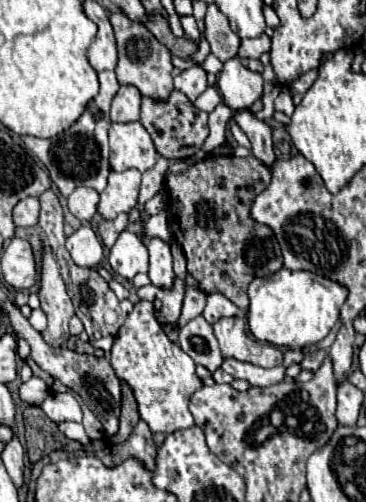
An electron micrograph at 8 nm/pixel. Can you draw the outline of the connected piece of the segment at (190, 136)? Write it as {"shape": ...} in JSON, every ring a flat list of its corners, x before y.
{"shape":[[175,89,171,91,167,101,157,101,157,99,143,97,141,123,151,133,155,149,163,157,169,157,169,159,181,159,181,157,195,155,201,149,201,145,205,143,207,135,209,135,207,113,199,111,183,93,179,93]]}

